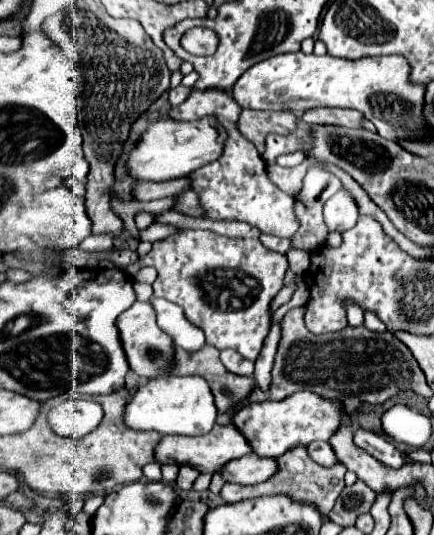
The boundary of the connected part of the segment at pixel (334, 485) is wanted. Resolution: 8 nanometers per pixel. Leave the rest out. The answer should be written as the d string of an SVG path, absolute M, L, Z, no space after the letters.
M299 446L299 452L295 450L293 454L285 454L279 458L279 472L275 476L271 476L271 480L263 482L263 484L255 484L255 486L241 486L241 484L225 484L221 488L221 498L225 502L241 502L241 500L249 500L249 498L257 498L257 496L271 496L271 494L285 494L291 496L295 502L301 504L311 504L319 510L321 516L327 516L337 500L337 496L341 494L341 490L345 488L343 476L345 476L347 468L337 462L331 468L323 468L319 464L315 464L309 456L305 446Z

